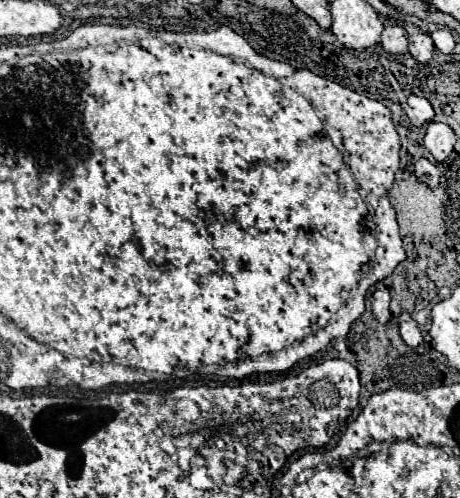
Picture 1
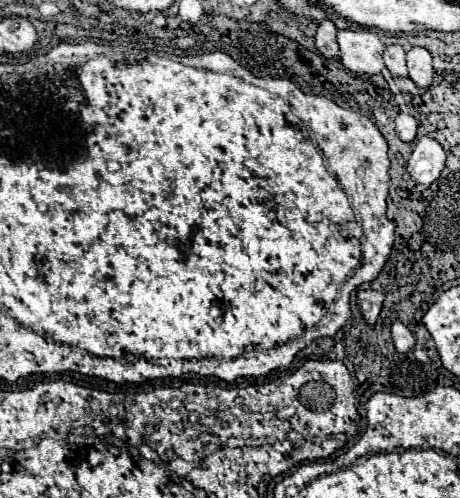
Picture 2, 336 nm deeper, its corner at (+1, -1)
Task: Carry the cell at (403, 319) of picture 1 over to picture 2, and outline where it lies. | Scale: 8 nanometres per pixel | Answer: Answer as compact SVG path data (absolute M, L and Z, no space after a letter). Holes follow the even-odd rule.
M400 321L392 323L392 339L394 339L394 347L398 349L398 353L410 351L414 347L414 343L416 343L414 335L410 333L410 329Z

